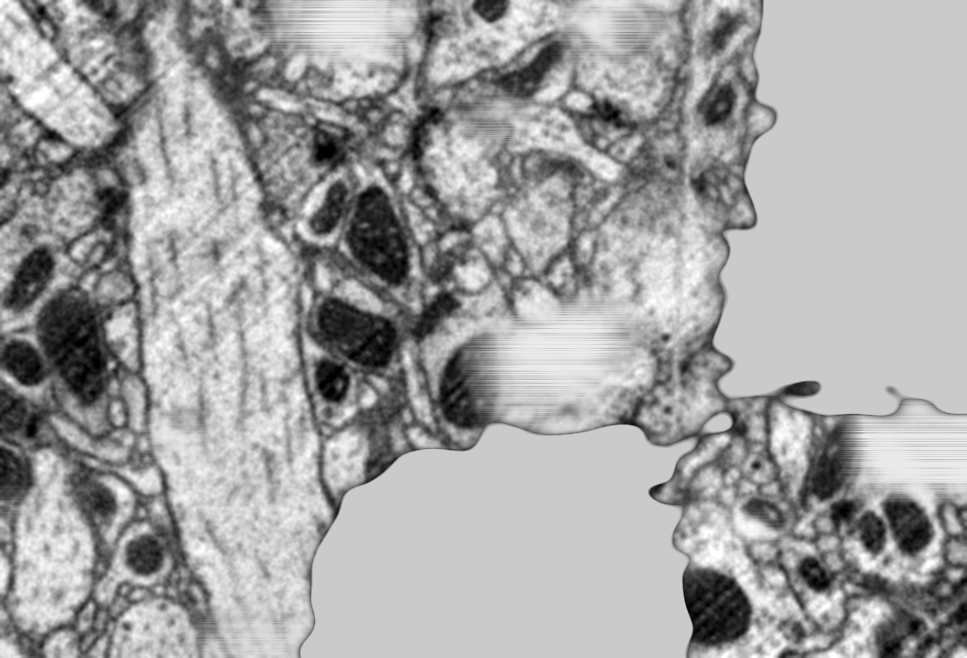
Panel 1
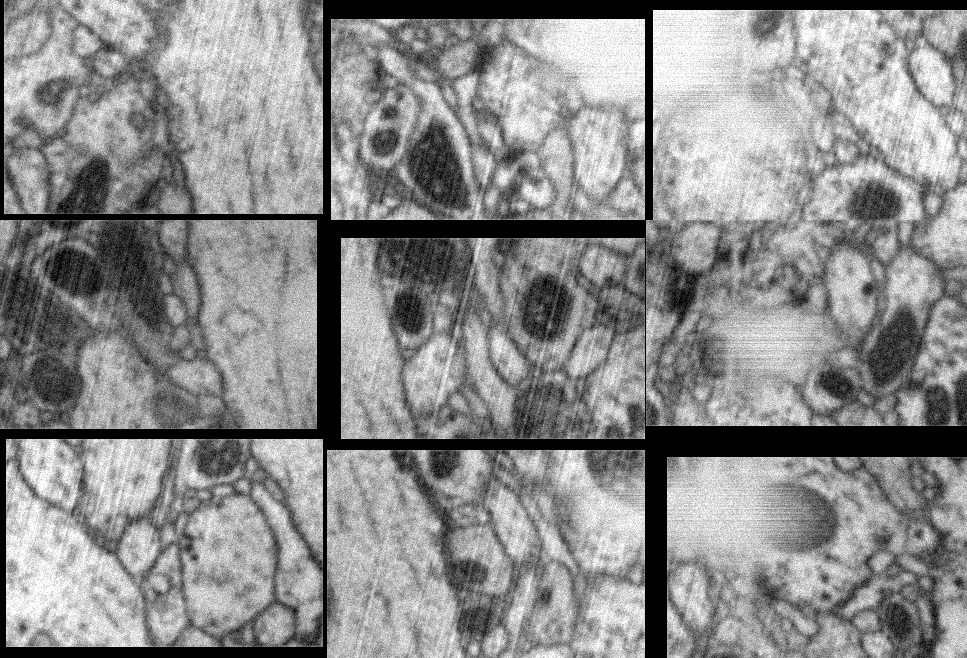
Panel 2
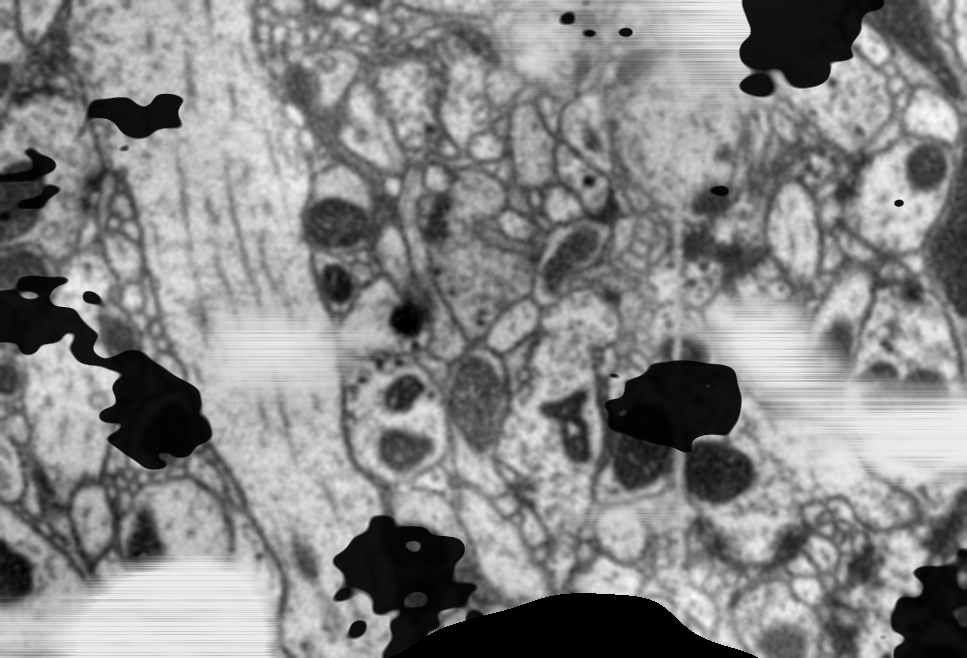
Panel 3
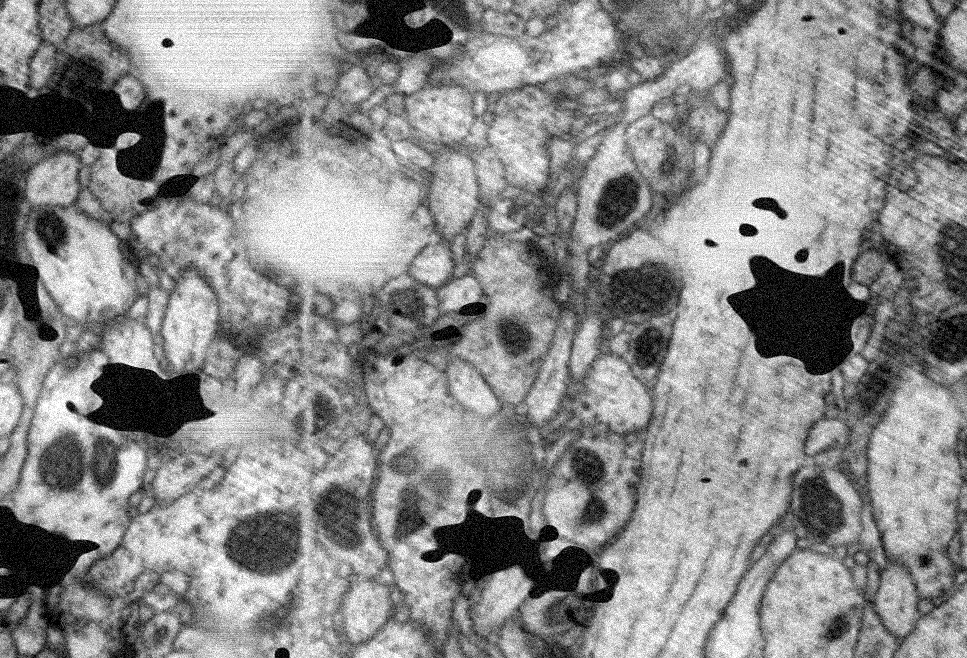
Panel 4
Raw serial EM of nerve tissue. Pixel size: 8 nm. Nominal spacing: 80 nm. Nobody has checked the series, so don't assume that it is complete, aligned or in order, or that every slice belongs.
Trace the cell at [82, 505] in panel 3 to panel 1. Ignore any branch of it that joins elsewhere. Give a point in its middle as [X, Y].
[59, 649]

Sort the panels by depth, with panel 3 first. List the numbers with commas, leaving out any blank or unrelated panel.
3, 4, 2, 1

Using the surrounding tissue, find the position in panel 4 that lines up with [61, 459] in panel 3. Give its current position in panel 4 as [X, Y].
[924, 525]

